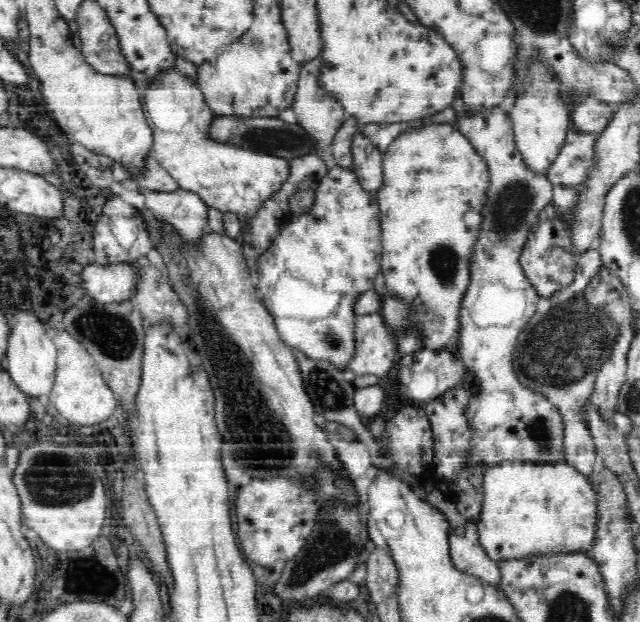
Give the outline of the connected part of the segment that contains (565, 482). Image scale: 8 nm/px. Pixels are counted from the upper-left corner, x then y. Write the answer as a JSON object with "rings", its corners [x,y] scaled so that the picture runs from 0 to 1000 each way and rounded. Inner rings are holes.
{"rings":[[[880,732],[852,744],[811,740],[780,743],[759,756],[753,786],[753,823],[745,839],[748,868],[773,902],[844,886],[917,887],[923,878],[925,860],[930,859],[930,793],[923,791],[922,765],[908,762]]]}

